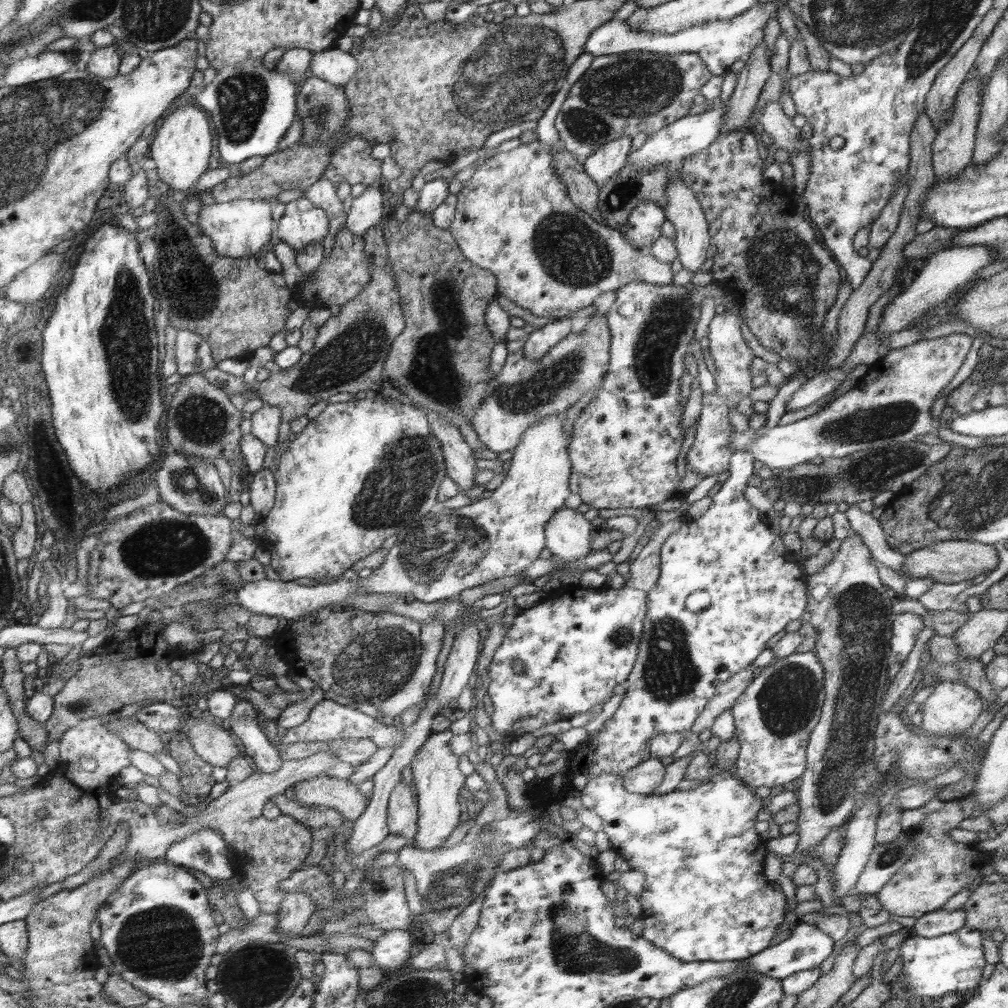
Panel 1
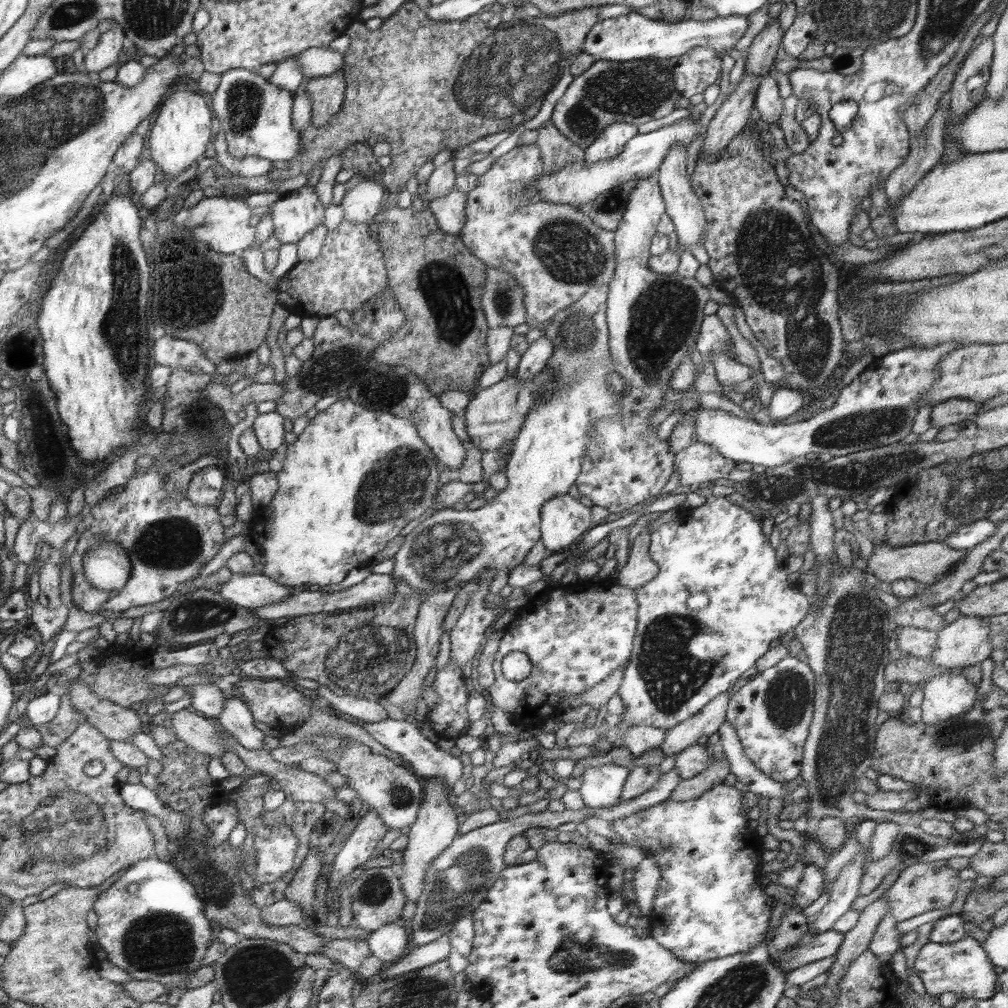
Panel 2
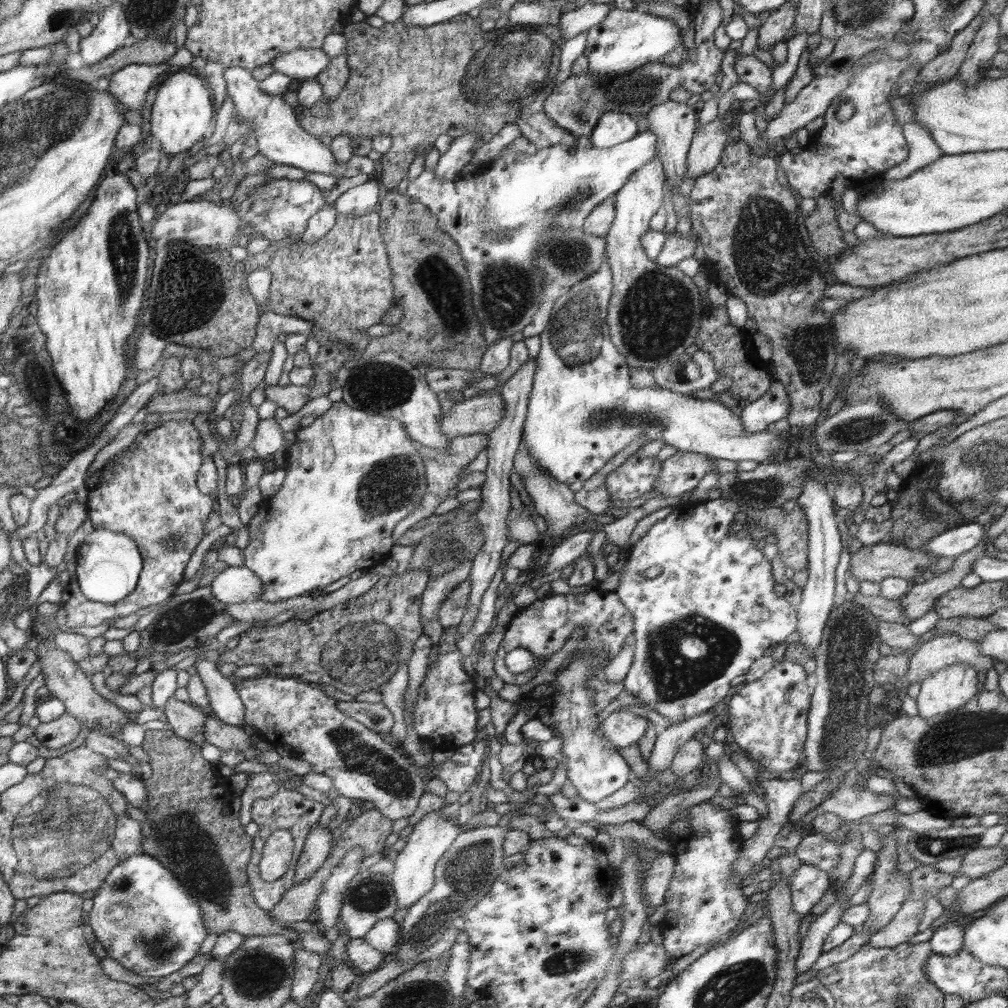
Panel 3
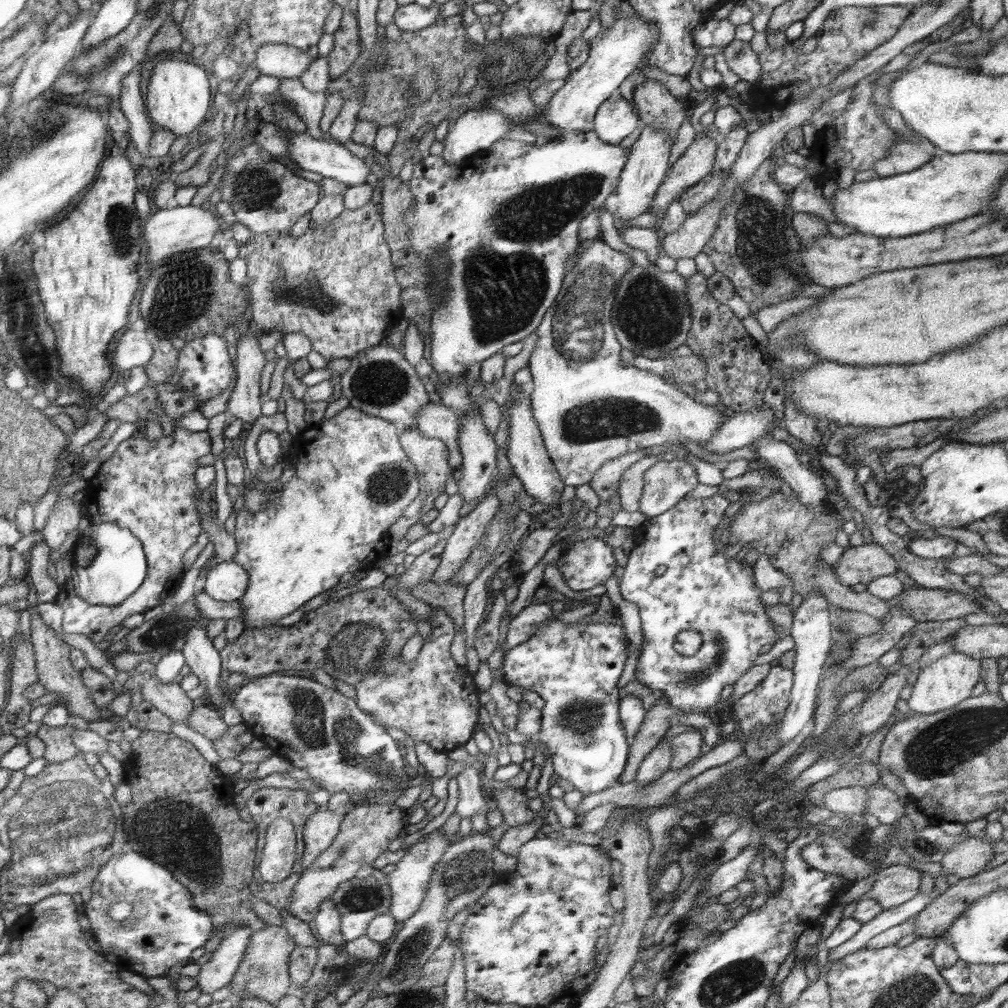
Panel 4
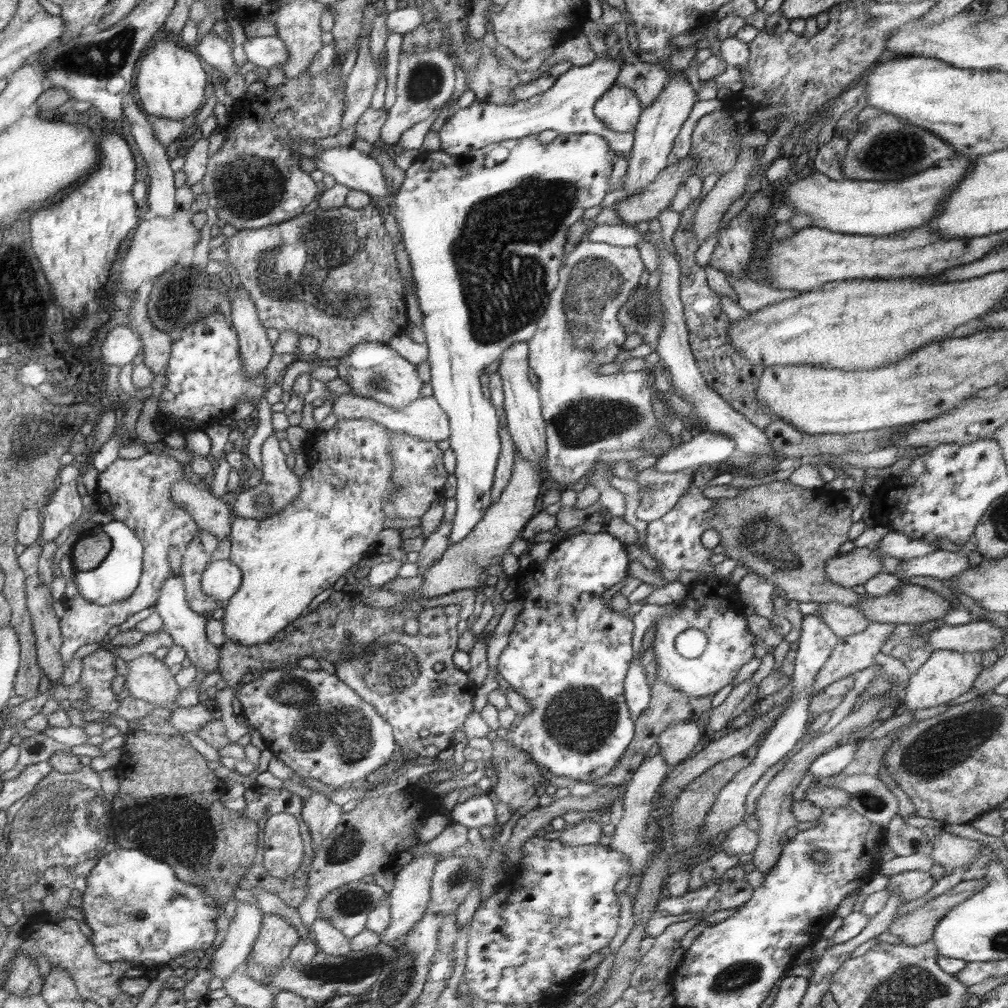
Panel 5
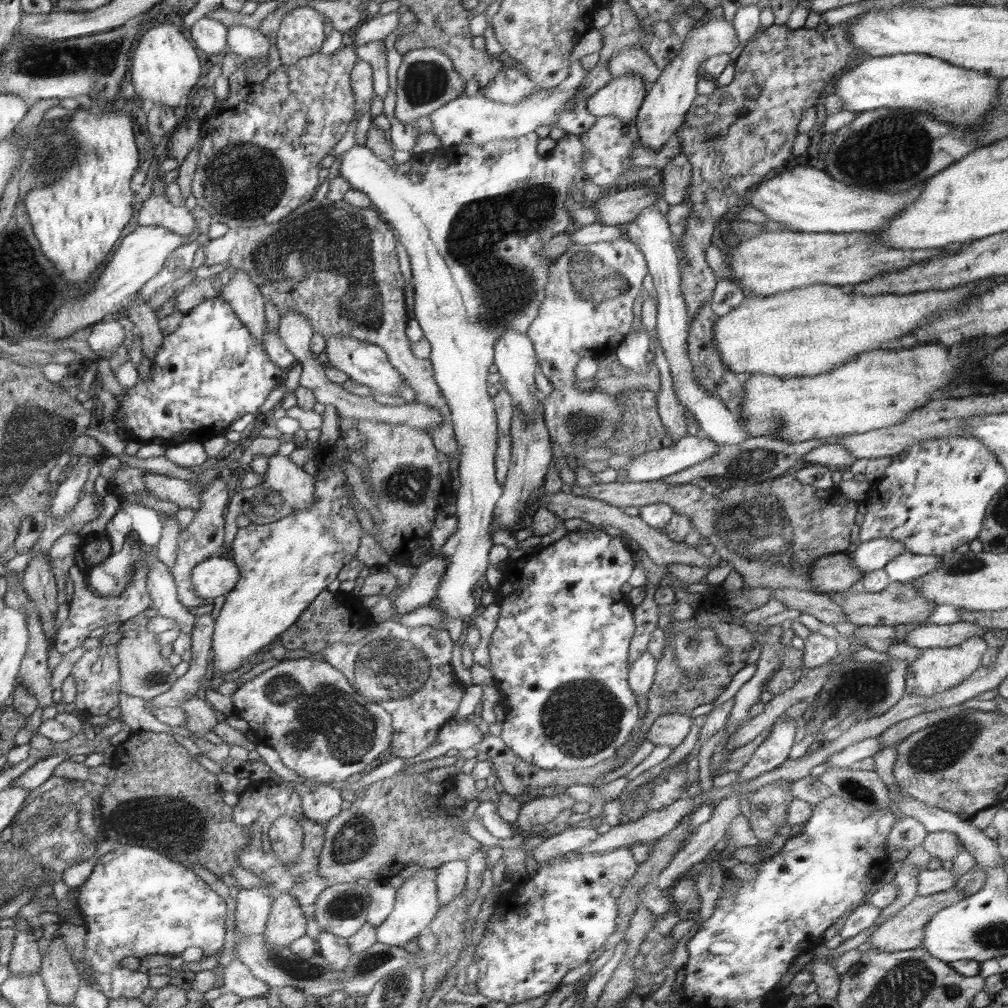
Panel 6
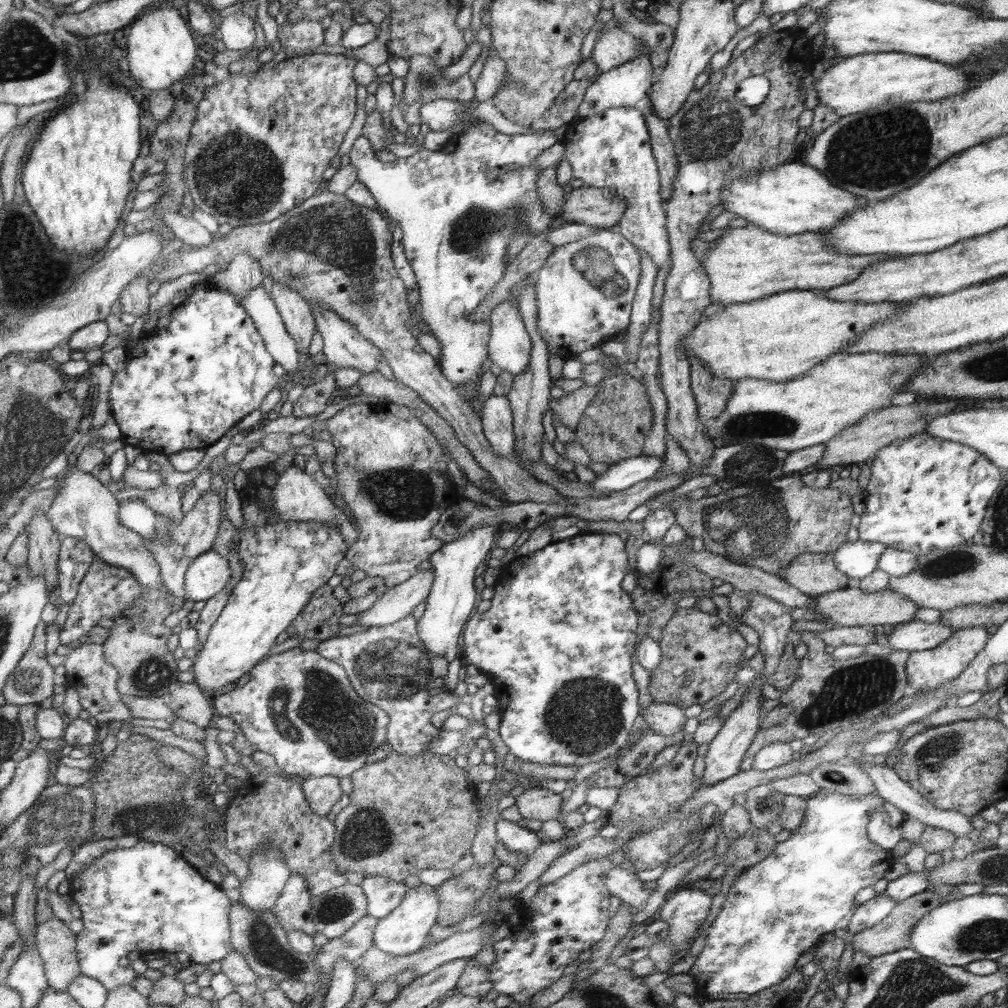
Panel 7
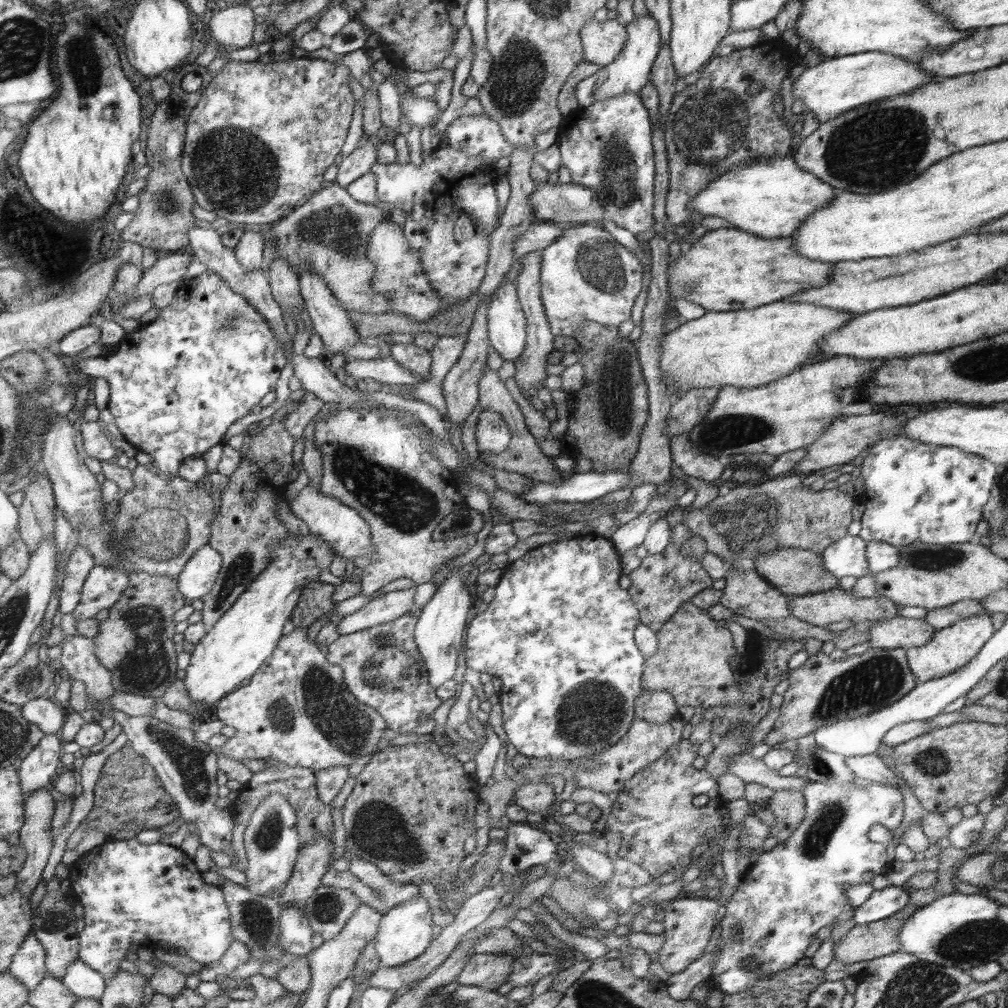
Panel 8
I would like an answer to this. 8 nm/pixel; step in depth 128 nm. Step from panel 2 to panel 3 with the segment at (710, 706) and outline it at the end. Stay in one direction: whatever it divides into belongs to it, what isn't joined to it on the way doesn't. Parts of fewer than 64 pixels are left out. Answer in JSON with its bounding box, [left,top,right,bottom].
[647,711,714,774]

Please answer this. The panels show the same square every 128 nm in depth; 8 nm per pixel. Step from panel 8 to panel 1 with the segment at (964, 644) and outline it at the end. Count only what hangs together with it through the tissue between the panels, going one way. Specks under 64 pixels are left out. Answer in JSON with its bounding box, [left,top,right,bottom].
[920,682,985,736]

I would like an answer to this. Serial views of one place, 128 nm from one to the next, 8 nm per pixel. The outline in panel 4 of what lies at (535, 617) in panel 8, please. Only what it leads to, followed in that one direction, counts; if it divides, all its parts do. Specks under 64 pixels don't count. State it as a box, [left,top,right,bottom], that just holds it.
[501,538,630,796]

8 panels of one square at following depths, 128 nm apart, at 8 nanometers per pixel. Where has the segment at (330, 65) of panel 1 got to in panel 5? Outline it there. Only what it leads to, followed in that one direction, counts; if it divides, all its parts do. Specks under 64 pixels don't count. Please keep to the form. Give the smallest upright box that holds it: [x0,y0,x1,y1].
[244,35,288,73]

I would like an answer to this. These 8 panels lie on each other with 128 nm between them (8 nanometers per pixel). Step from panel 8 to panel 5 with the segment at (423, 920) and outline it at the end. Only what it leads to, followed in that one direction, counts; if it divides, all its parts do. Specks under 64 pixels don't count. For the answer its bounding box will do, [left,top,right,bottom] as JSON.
[381,855,438,944]

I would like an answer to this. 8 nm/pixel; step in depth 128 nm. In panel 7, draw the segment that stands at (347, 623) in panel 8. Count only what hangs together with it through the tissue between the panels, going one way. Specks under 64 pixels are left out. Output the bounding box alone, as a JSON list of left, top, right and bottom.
[356,569,434,627]

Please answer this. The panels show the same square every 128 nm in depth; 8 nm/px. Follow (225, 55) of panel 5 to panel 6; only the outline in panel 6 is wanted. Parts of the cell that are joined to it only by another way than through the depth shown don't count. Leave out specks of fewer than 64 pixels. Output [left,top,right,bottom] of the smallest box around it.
[189,19,228,57]

